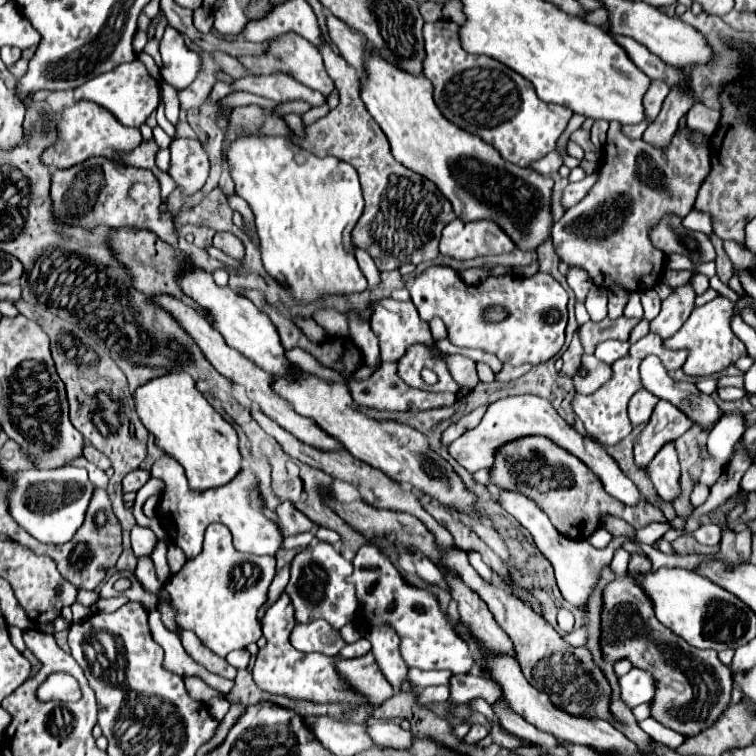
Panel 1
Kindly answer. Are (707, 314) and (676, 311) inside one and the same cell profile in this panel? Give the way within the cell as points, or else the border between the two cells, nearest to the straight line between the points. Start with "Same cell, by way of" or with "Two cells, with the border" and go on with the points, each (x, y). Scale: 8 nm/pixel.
Two cells, with the border (663, 340), (675, 335), (680, 330), (680, 327), (686, 322), (695, 306)

